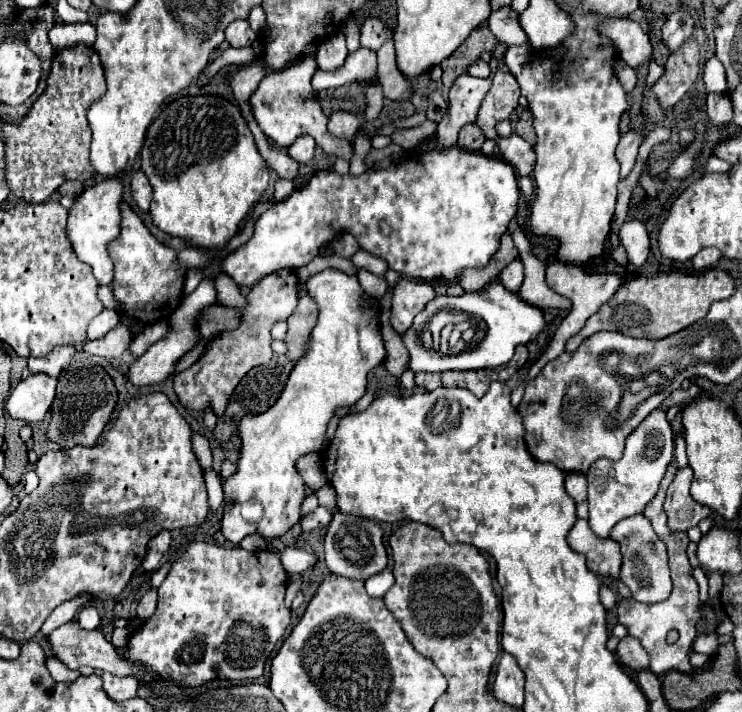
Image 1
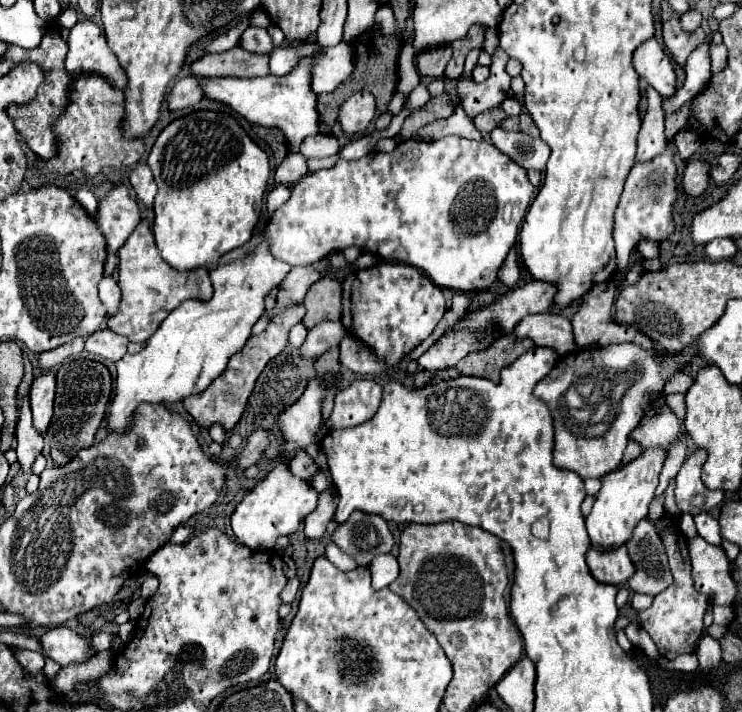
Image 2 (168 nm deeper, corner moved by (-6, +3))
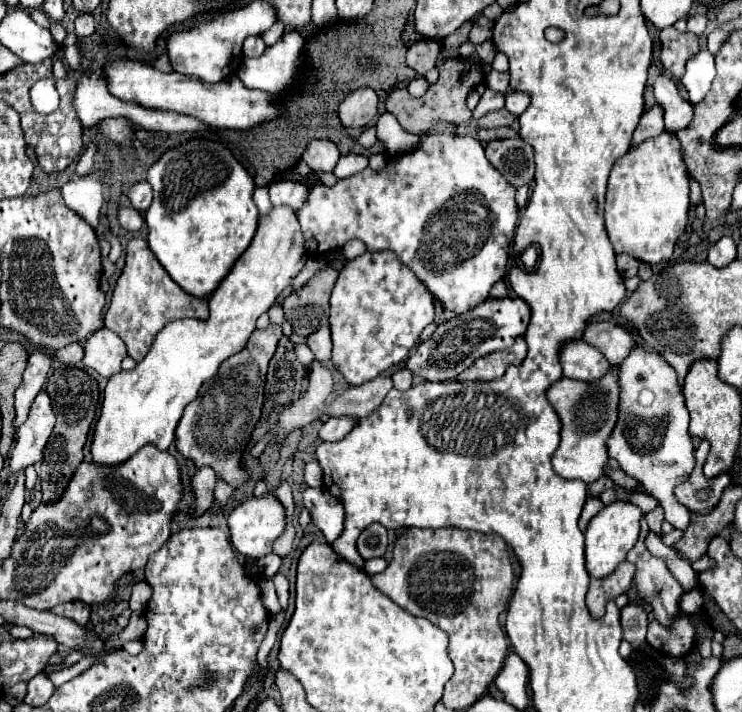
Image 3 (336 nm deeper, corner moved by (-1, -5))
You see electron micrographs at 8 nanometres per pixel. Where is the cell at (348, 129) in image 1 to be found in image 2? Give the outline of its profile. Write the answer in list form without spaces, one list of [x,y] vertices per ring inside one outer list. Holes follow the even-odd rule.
[[[356,93],[350,99],[346,99],[344,105],[340,107],[338,121],[344,133],[356,135],[356,133],[366,133],[374,115],[376,115],[374,97],[370,93]]]

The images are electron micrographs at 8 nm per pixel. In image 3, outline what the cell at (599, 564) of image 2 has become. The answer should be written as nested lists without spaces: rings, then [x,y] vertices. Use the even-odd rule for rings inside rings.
[[[623,561],[613,575],[607,579],[591,579],[589,591],[587,591],[587,607],[593,617],[601,617],[605,611],[607,601],[623,595],[629,591],[635,575],[635,565],[629,561]]]

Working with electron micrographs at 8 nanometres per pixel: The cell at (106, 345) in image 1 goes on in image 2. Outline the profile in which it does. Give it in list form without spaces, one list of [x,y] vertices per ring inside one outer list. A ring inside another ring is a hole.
[[[100,329],[86,339],[86,351],[94,353],[108,361],[118,361],[126,353],[126,345],[130,341],[112,329]]]

